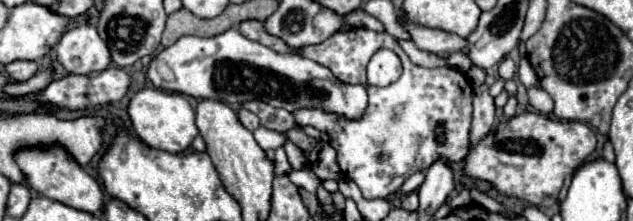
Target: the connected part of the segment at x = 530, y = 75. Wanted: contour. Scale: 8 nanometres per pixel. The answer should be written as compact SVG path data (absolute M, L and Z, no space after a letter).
M520 58L520 62L518 62L518 78L520 78L520 82L522 82L526 88L532 88L532 86L538 84L536 72L532 70L532 66L530 66L530 62L528 62L526 58Z

